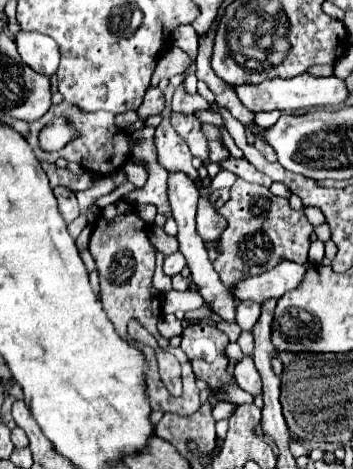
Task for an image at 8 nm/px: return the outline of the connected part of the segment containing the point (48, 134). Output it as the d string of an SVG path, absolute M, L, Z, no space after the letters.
M61 118L54 119L39 132L39 146L45 152L55 152L67 146L77 134L75 129L68 125L68 121L61 121Z

